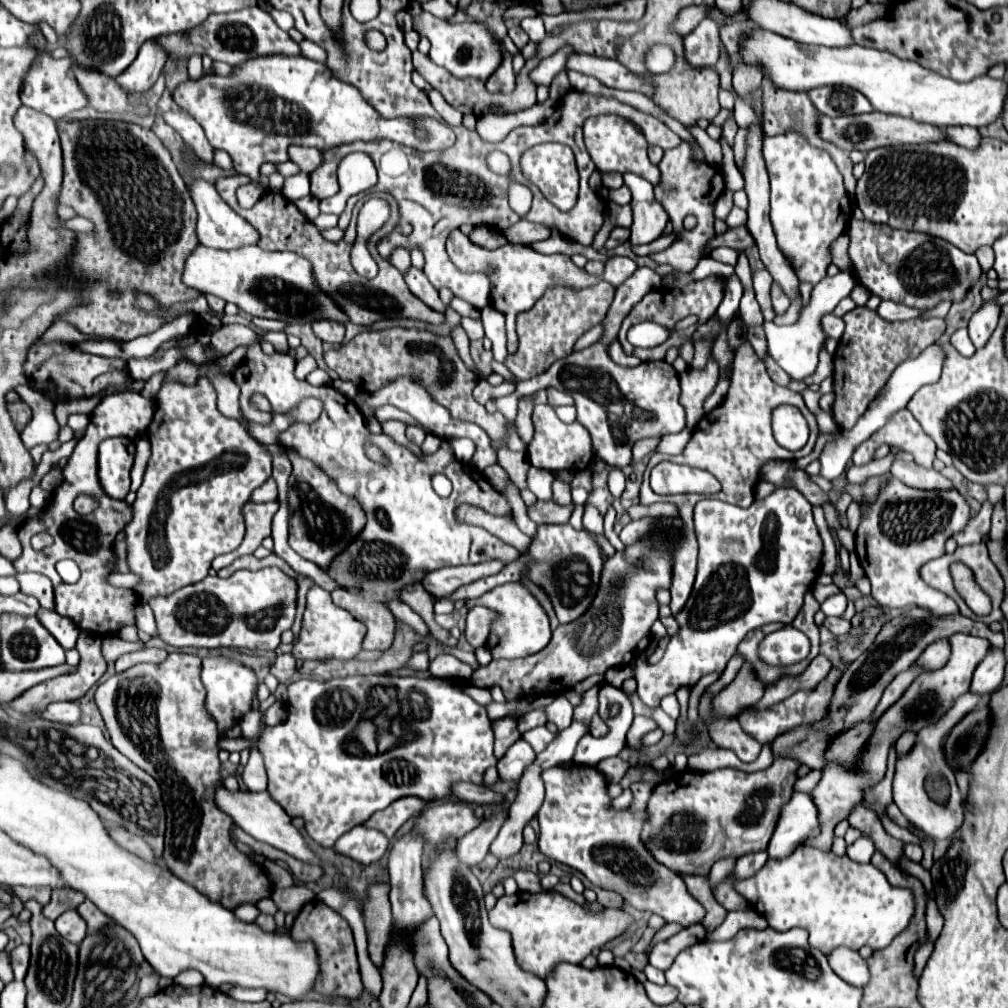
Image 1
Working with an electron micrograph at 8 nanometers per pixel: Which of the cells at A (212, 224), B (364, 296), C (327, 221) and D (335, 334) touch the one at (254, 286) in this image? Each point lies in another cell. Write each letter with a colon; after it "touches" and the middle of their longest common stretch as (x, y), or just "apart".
A: touches (226, 249)
B: touches (313, 275)
C: apart
D: touches (329, 320)

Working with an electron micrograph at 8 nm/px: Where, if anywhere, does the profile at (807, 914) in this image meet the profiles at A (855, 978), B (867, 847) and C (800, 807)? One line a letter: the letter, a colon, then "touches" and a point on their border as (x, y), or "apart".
A: touches (845, 947)
B: touches (856, 861)
C: touches (789, 854)

